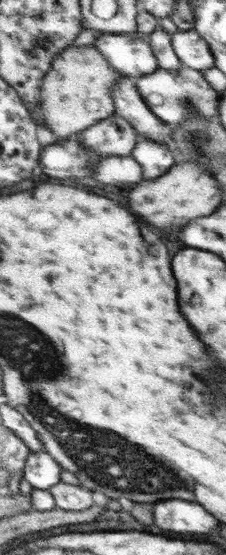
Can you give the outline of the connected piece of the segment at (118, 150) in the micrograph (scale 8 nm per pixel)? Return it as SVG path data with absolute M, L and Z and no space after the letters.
M116 113L112 117L97 123L96 126L89 127L88 130L81 131L80 134L72 134L67 137L67 141L75 138L79 138L81 143L85 144L85 147L90 151L95 151L99 155L106 156L130 156L132 155L134 148L140 141L140 135L133 123L128 119L124 119L120 114Z

